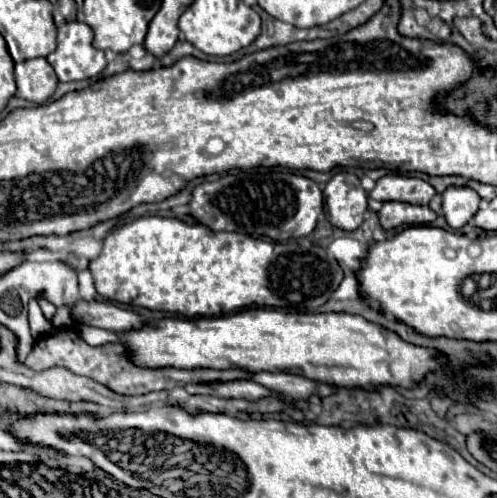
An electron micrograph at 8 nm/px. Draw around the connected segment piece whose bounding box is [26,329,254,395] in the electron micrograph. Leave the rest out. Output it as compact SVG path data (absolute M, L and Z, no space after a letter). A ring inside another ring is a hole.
M58 329L58 331L54 331L54 335L38 339L26 357L26 367L34 369L34 371L46 371L56 365L68 369L74 375L90 377L120 395L144 395L150 391L172 389L172 387L186 385L186 383L216 383L216 381L238 381L238 379L254 377L254 373L242 371L242 369L226 369L226 371L218 371L218 369L192 369L192 371L142 369L142 367L136 367L134 363L130 363L122 343L104 343L100 347L92 347L74 329ZM168 381L170 381L170 385L168 385Z

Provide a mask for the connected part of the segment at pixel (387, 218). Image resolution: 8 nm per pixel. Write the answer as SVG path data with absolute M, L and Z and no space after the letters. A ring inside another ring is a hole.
M386 201L378 211L380 225L384 229L396 229L400 225L426 225L436 219L436 213L430 207Z

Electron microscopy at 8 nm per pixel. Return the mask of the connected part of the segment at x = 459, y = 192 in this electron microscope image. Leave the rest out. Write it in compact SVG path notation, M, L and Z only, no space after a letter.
M448 187L442 193L442 211L452 229L460 229L478 211L480 197L470 187Z

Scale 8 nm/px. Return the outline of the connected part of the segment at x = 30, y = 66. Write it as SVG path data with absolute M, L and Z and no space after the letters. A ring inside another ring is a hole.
M38 57L16 65L16 85L22 99L42 105L56 91L58 77L52 65L44 57Z

